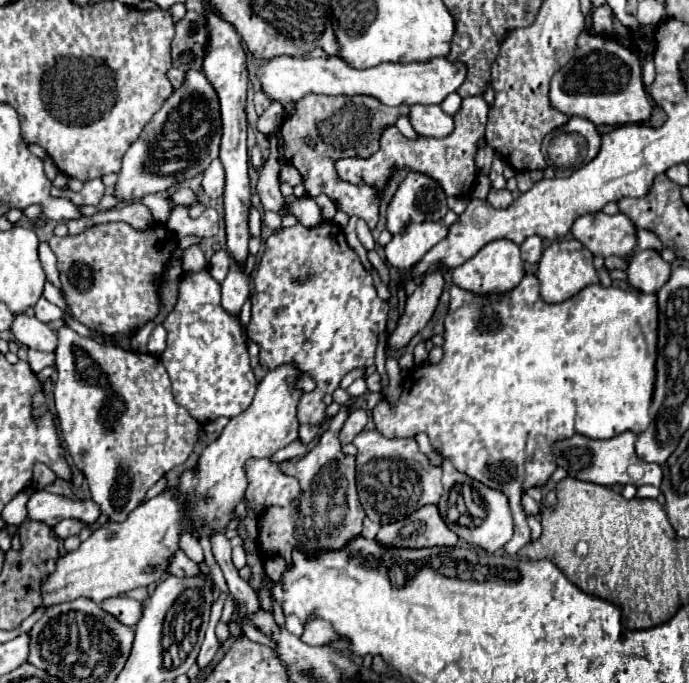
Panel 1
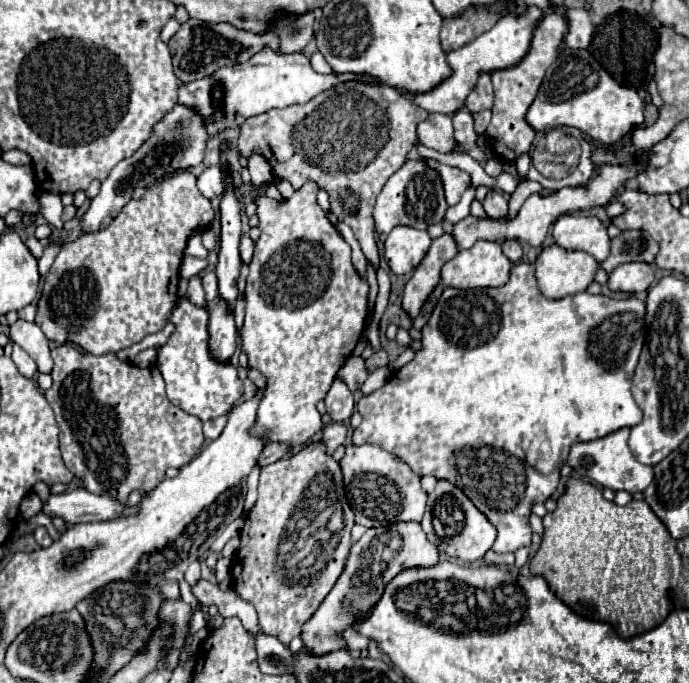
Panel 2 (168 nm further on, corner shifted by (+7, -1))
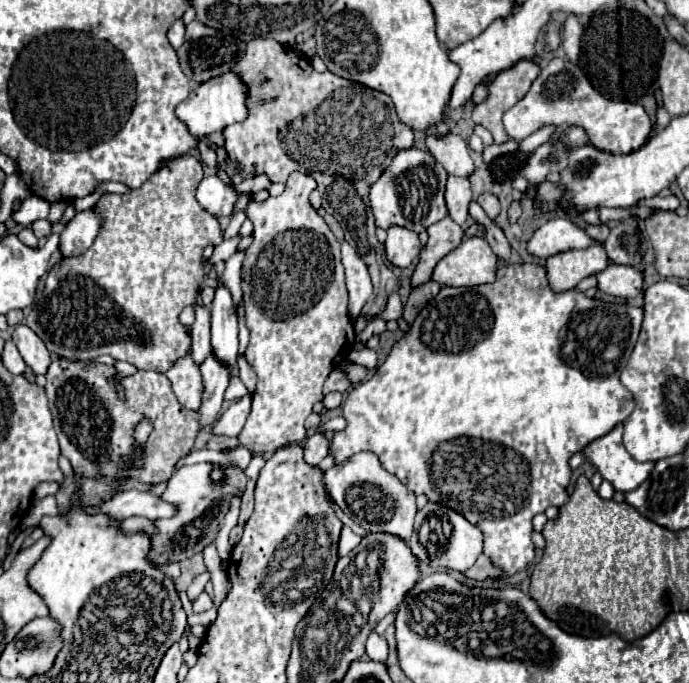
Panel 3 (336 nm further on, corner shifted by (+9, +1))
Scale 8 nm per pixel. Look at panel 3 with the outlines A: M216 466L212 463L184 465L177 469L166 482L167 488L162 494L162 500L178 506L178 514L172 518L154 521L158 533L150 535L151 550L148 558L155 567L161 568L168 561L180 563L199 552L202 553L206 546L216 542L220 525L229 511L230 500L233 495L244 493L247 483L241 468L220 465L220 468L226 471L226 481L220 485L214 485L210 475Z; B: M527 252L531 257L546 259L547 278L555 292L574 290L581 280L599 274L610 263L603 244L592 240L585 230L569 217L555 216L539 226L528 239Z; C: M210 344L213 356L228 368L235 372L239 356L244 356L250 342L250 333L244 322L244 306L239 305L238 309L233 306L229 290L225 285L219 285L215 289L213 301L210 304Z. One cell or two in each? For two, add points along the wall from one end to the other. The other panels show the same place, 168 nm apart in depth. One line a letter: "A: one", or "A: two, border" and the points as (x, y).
A: one
B: two, border (593, 240), (586, 247), (560, 251), (546, 259)
C: two, border (237, 310), (237, 353), (239, 355)

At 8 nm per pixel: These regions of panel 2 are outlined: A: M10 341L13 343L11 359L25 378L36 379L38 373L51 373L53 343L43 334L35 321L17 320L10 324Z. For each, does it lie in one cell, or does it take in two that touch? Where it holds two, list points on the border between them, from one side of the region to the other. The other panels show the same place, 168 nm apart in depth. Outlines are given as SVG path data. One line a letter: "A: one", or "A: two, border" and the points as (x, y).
A: two, border (13, 343), (17, 343), (32, 358), (38, 372)

